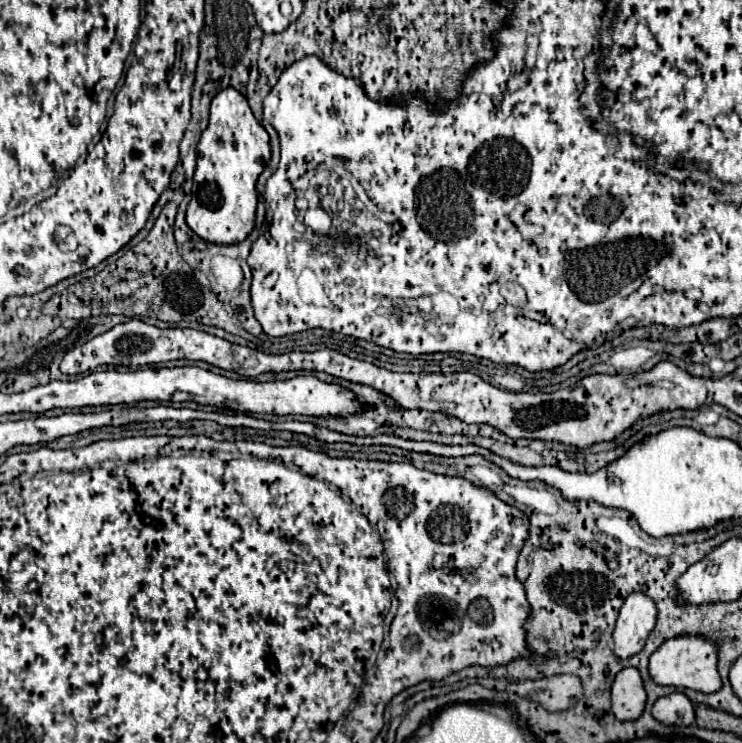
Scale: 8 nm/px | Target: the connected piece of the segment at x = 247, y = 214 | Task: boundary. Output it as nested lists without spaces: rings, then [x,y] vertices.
[[[232,87],[222,89],[210,105],[210,125],[198,143],[198,165],[194,173],[192,199],[186,211],[190,229],[208,243],[236,245],[254,229],[258,205],[256,179],[270,159],[266,129],[252,115],[248,101]]]

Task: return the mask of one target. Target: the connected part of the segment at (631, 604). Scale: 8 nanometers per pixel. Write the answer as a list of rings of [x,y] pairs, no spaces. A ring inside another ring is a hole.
[[[632,593],[626,597],[616,629],[614,629],[614,653],[620,659],[628,659],[642,651],[644,641],[648,639],[650,631],[658,621],[656,603],[644,593]]]

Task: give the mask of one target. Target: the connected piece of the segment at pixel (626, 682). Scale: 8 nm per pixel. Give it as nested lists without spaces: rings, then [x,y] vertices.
[[[636,667],[622,669],[612,683],[612,713],[620,721],[634,721],[642,715],[646,691]]]

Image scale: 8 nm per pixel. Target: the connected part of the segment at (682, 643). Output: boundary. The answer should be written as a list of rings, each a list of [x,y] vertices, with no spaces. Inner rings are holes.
[[[678,635],[664,641],[652,655],[650,655],[650,677],[658,685],[674,685],[674,687],[688,687],[702,693],[714,693],[722,687],[720,675],[716,671],[718,663],[718,645],[702,635]]]

